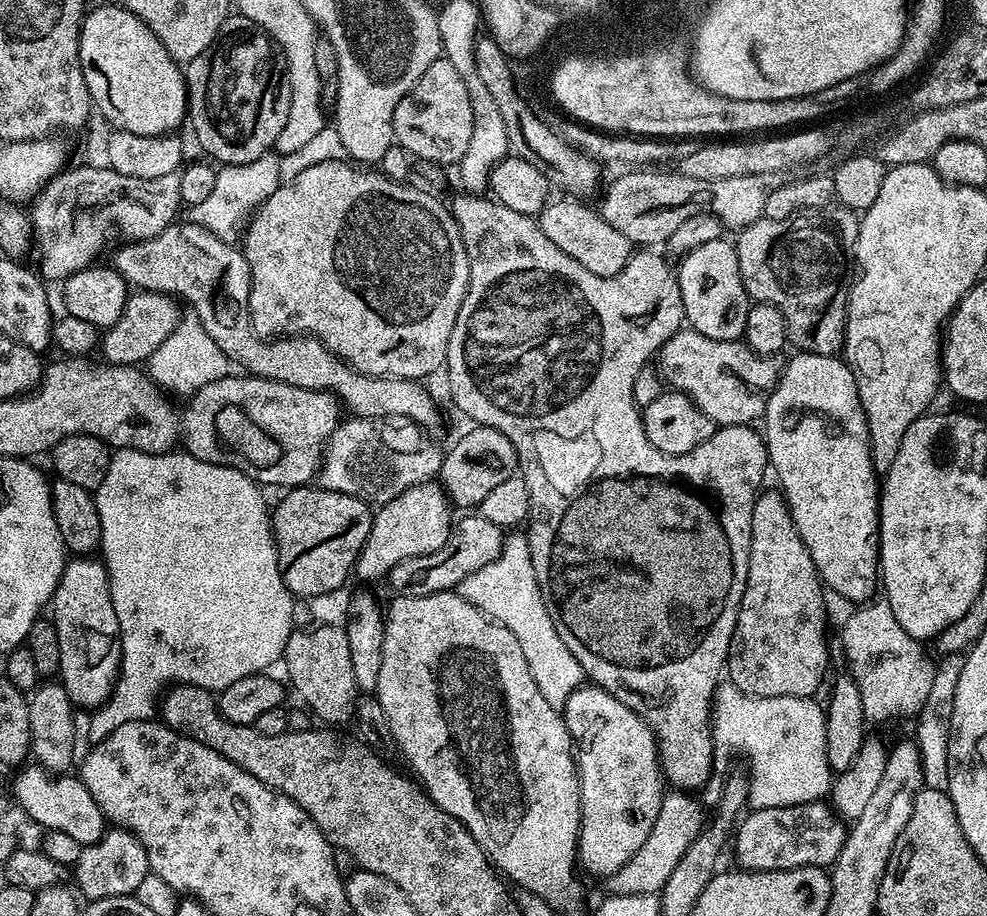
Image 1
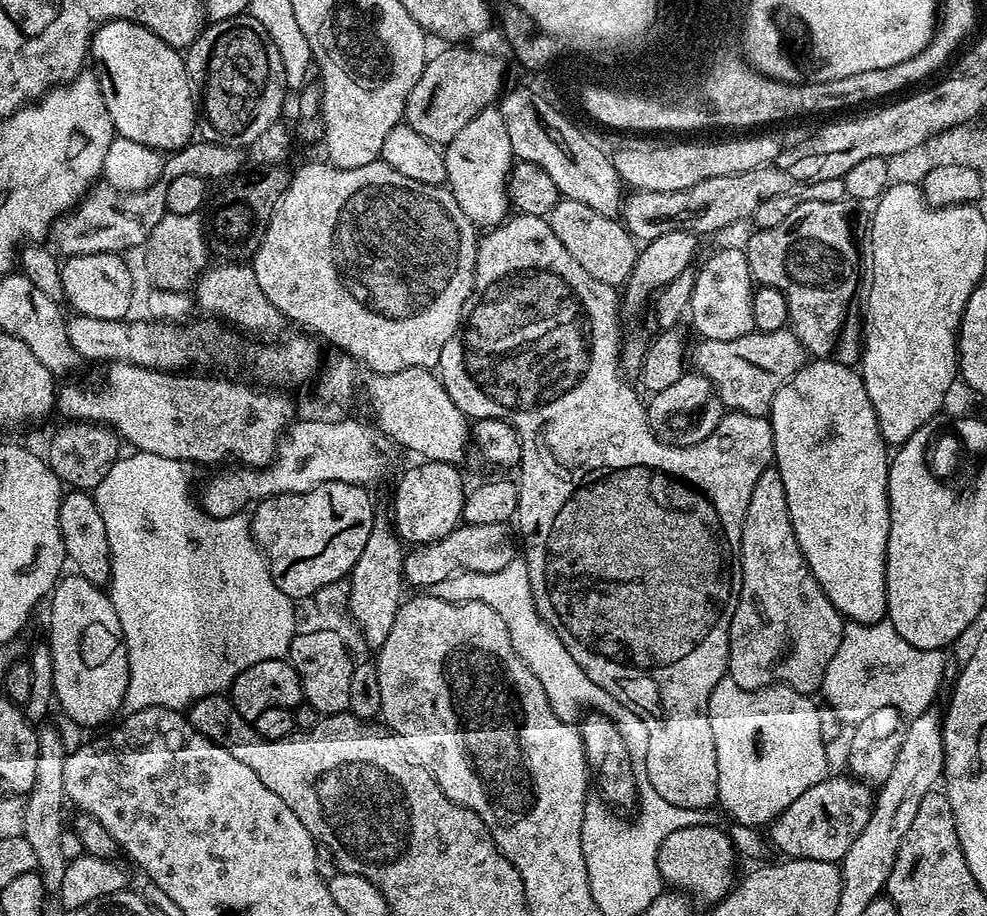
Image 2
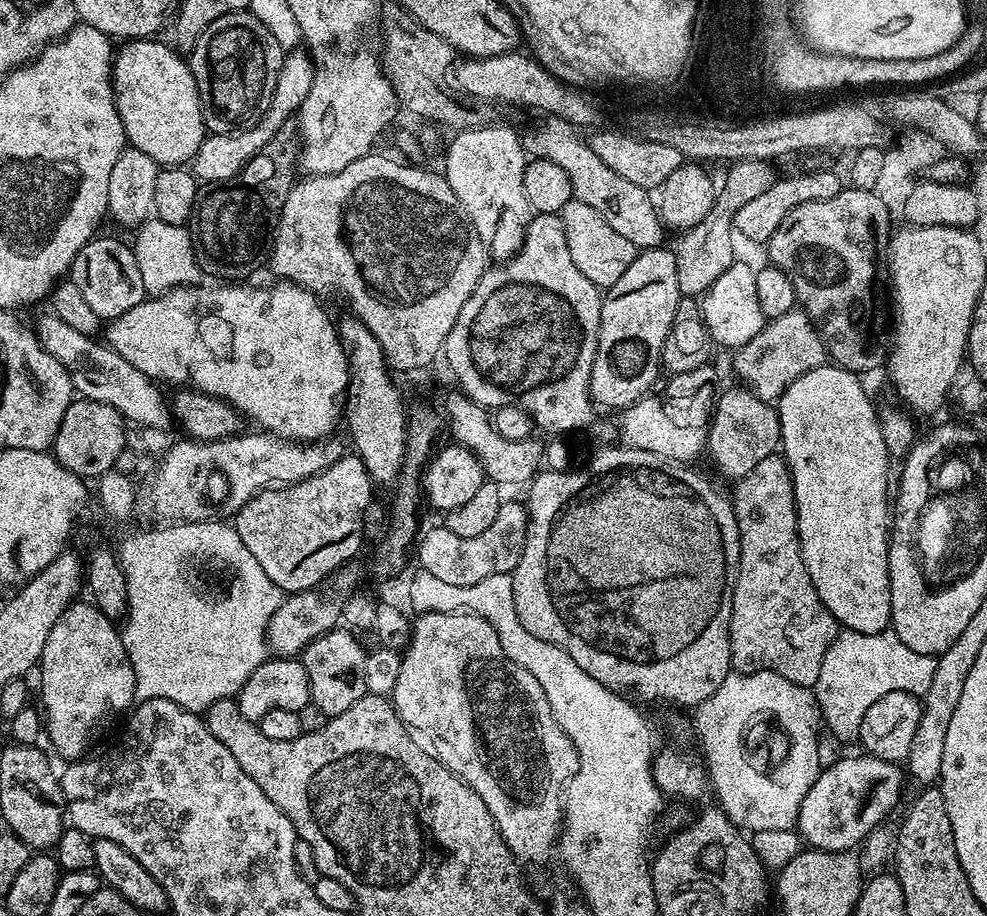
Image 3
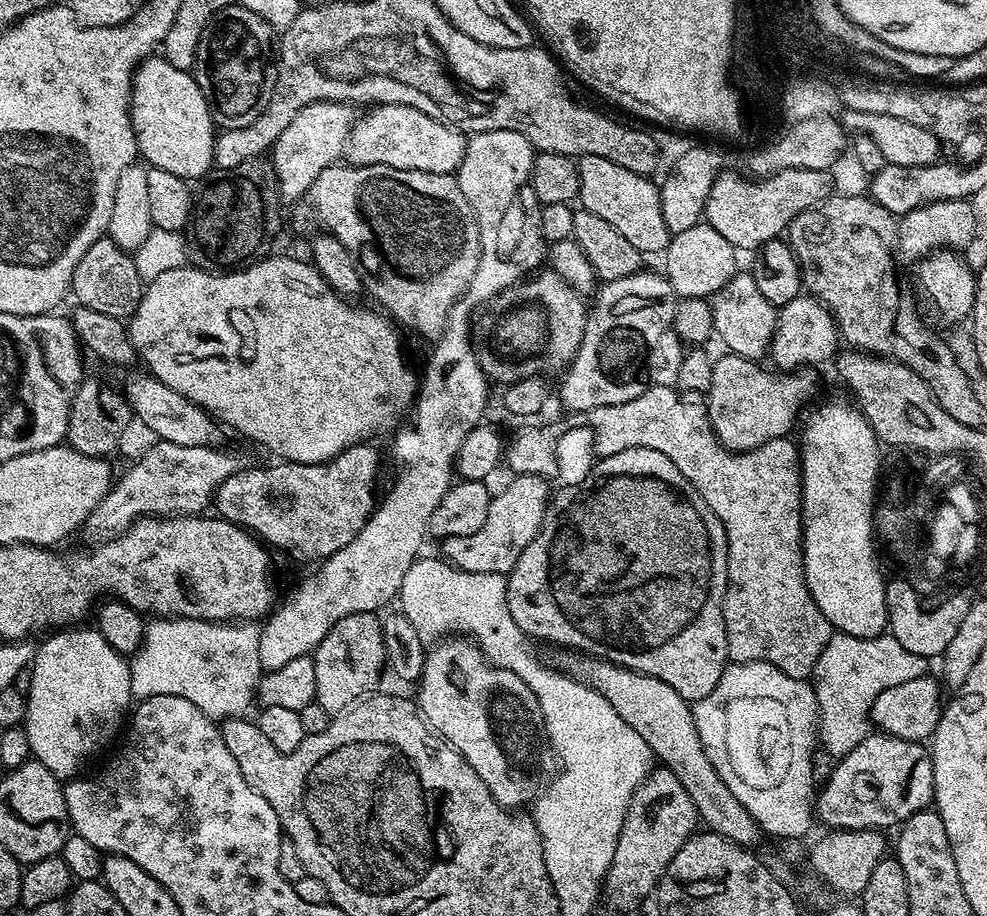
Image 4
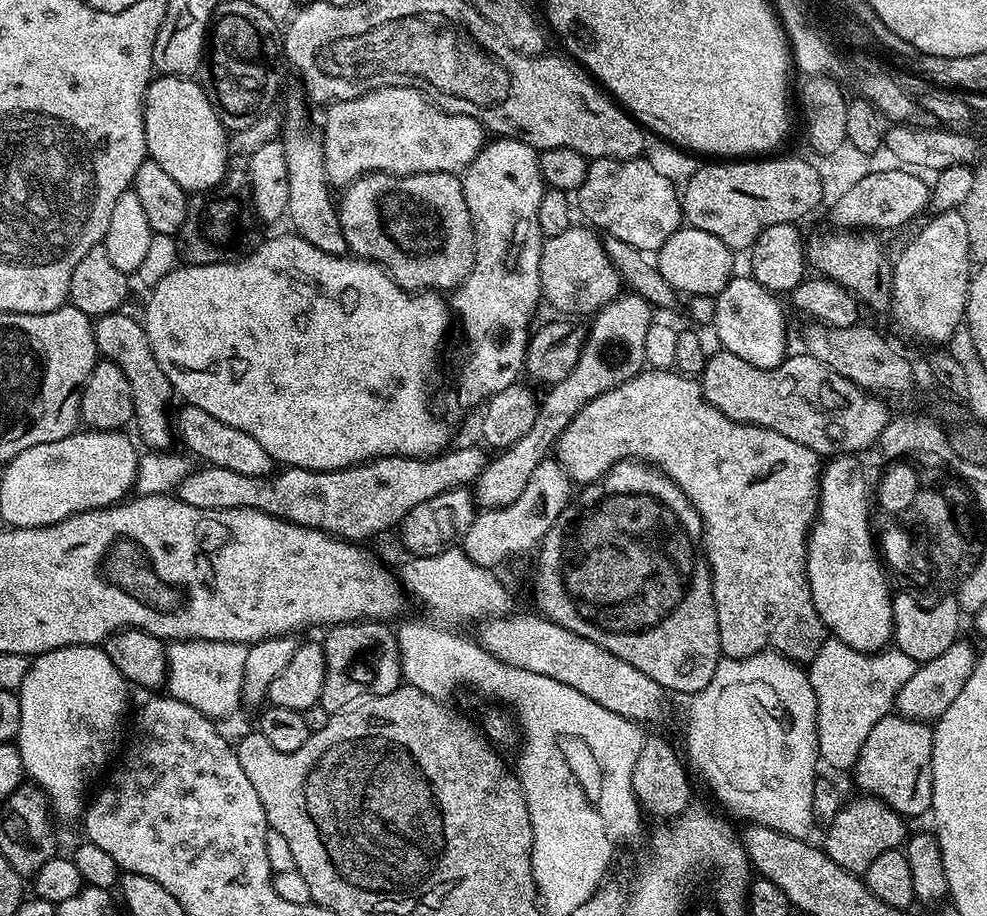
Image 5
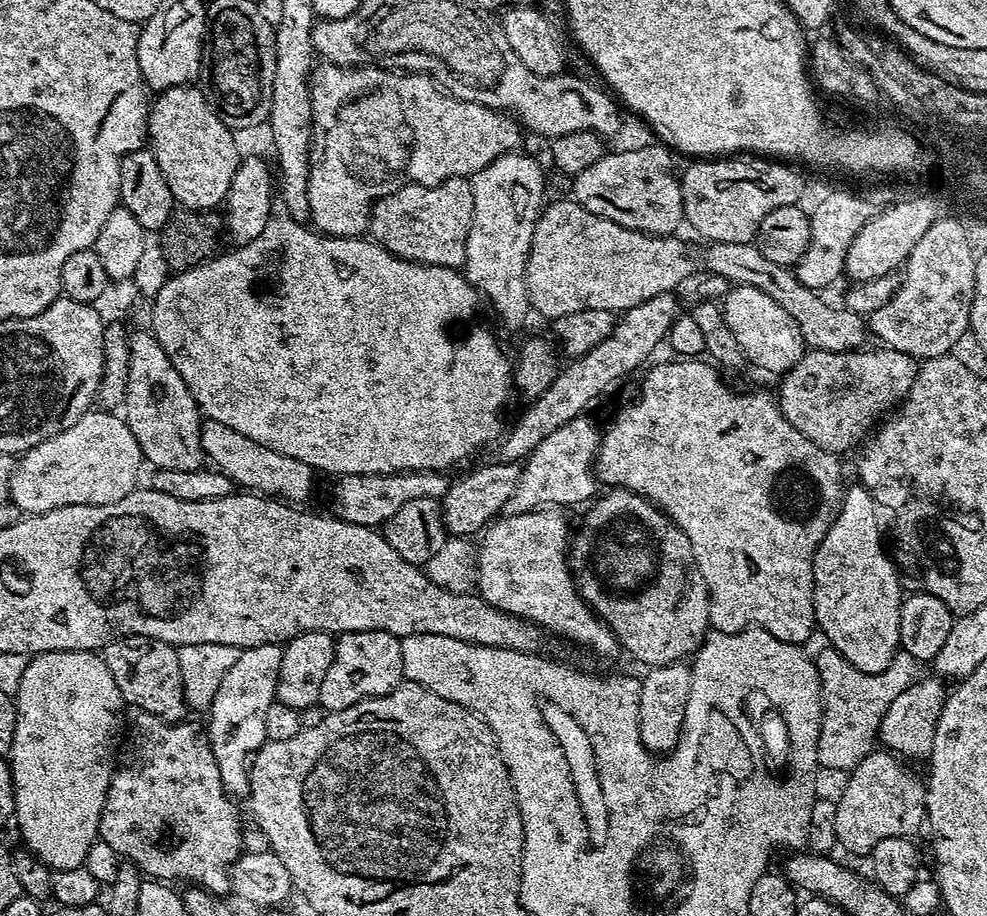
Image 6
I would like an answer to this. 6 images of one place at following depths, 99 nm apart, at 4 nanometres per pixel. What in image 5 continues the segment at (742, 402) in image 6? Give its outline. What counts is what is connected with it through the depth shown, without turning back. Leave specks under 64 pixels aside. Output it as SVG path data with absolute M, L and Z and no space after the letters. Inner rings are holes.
M651 368L622 382L614 390L598 394L598 398L586 402L586 406L582 406L582 410L578 410L578 414L570 422L570 426L566 426L566 430L562 430L562 434L556 439L554 459L563 466L564 473L576 486L593 484L595 480L600 480L620 460L634 459L647 462L651 467L665 472L684 491L686 498L698 510L700 521L704 523L702 547L708 558L708 569L712 572L712 589L718 618L721 653L728 660L744 662L749 659L747 656L756 658L765 650L775 650L790 660L811 662L814 654L818 654L818 650L824 645L826 639L826 629L814 606L814 598L808 581L808 534L816 522L816 512L820 509L821 457L802 442L794 442L794 438L786 438L786 434L778 434L772 428L764 428L760 424L736 424L727 414L719 412L714 406L708 404L704 393L700 390L699 383L693 377L675 370L667 372L664 368Z

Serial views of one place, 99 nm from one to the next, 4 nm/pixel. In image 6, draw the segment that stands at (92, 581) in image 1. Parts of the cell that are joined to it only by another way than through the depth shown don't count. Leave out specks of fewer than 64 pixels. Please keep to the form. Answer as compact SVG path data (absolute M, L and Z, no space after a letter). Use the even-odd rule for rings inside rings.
M40 652L31 657L26 666L26 674L22 674L22 686L16 691L14 699L16 702L16 725L14 726L14 742L10 753L10 763L14 774L15 827L20 827L20 836L24 839L23 847L32 855L38 856L47 868L70 870L71 868L81 867L90 846L100 835L102 806L106 802L106 794L112 781L114 765L118 760L118 749L122 744L122 729L126 724L126 716L124 720L124 711L126 711L124 699L118 690L118 686L114 686L114 674L110 674L110 670L106 670L103 655L96 652Z

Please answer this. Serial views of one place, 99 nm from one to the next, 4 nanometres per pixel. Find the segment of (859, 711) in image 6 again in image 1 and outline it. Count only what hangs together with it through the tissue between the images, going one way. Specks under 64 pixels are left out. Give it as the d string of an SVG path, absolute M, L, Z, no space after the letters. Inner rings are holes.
M876 598L852 610L840 644L848 663L847 675L858 686L858 694L862 694L862 710L869 721L888 720L899 712L910 718L918 716L929 697L937 661L924 653L925 645L921 641L912 639L898 626L898 618L894 618L887 599Z

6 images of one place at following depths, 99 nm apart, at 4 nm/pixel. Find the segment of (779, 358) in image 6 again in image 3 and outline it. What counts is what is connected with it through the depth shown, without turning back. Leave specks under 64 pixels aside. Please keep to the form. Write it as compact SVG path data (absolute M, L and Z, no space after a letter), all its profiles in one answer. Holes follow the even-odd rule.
M734 262L719 275L718 280L699 297L701 316L713 345L735 350L746 346L766 323L762 306L758 306L756 268L753 265Z

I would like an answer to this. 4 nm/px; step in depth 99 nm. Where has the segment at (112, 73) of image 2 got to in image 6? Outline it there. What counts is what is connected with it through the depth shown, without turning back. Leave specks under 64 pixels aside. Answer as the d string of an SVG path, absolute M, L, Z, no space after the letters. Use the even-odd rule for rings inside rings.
M199 87L167 88L151 101L148 113L148 140L162 166L166 186L180 208L212 210L228 198L230 182L242 159L233 129L227 128Z

